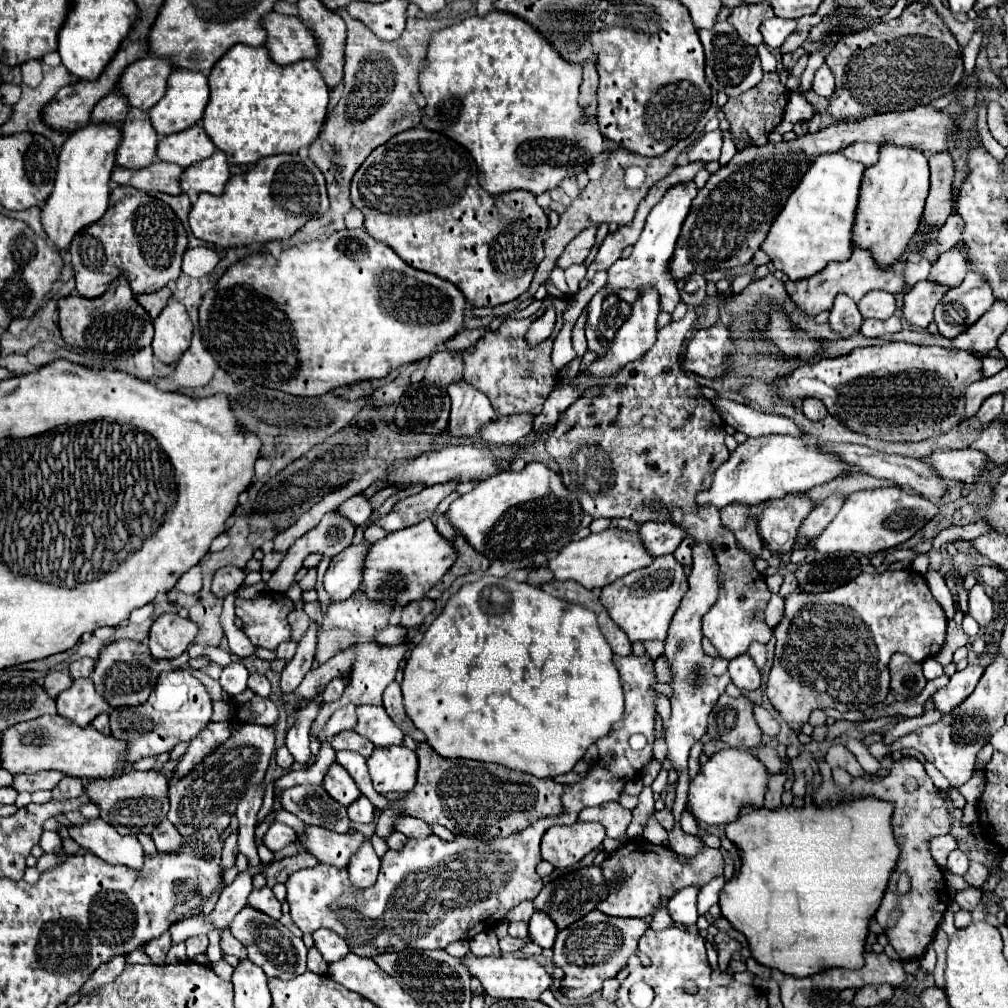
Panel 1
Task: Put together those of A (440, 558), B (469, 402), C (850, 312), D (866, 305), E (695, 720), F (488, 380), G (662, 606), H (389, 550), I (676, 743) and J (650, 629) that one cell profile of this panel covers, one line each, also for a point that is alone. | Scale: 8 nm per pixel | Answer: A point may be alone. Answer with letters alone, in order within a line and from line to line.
A H
B
C
D
E I
F
G J

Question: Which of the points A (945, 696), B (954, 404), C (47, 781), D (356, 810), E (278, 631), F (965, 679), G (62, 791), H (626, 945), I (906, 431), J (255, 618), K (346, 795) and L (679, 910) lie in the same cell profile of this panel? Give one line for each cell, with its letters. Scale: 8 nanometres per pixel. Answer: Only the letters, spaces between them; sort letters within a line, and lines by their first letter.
A F
B I
C
D
E J
G
H
K
L

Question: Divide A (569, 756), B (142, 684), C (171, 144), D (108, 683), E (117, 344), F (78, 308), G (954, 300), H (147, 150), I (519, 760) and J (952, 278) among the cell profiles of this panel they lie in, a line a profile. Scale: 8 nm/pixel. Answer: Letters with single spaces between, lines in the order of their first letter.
A I
B D
C
E F
G
H
J

